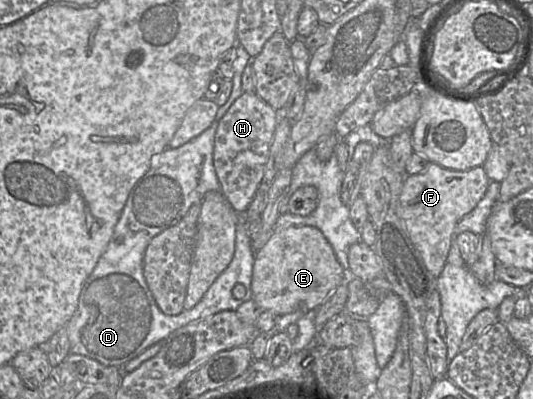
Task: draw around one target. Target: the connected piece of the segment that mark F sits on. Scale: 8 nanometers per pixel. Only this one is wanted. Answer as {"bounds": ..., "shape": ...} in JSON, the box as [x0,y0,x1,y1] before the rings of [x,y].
{"bounds":[397,162,489,277],"shape":[[[430,162],[422,173],[406,175],[398,197],[397,215],[427,269],[435,277],[442,273],[446,265],[458,222],[477,206],[489,183],[482,166],[455,171]]]}

